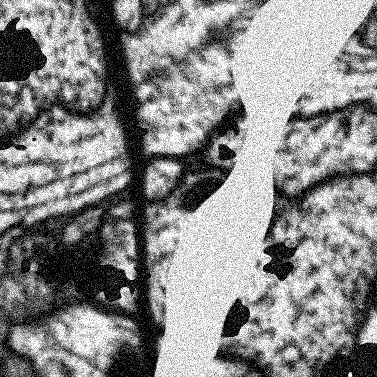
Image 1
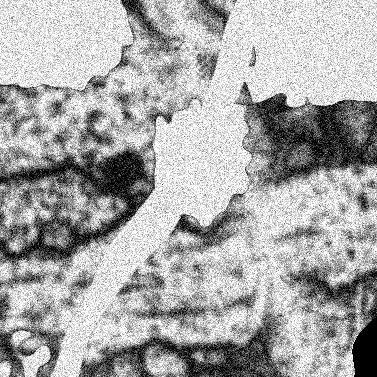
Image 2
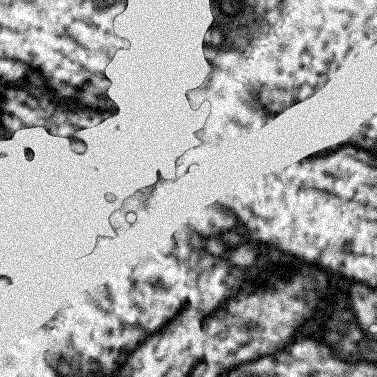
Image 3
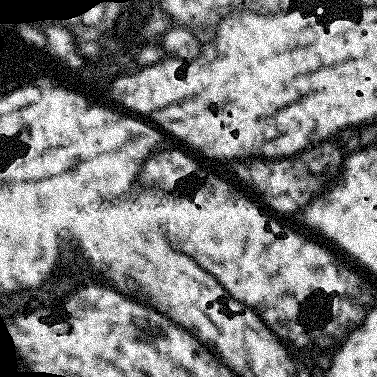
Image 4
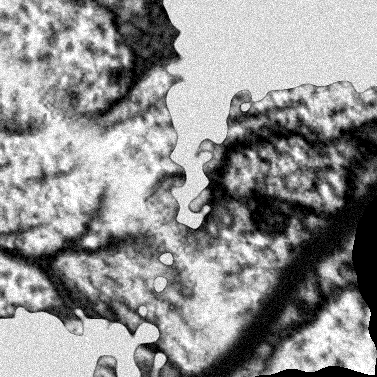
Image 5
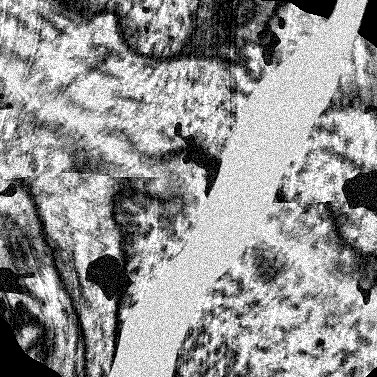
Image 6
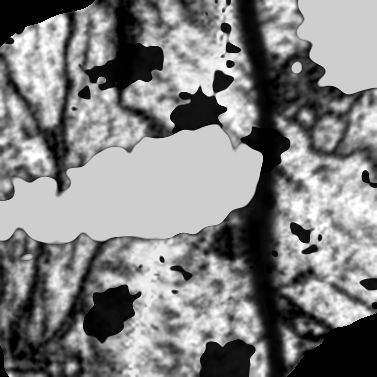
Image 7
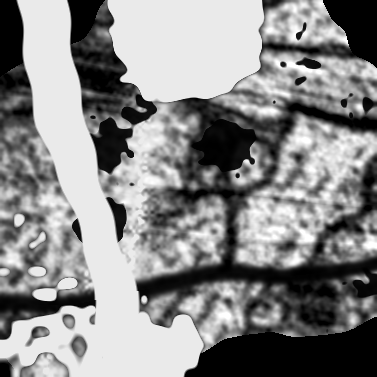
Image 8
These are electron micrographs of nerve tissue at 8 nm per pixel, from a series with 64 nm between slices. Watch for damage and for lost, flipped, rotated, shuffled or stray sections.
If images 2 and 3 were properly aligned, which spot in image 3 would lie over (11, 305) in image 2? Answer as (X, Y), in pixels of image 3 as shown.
(36, 14)

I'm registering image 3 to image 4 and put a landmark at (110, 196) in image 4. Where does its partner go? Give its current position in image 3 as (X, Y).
(270, 241)

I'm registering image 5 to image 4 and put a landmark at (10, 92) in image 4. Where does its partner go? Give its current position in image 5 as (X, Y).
(23, 131)

